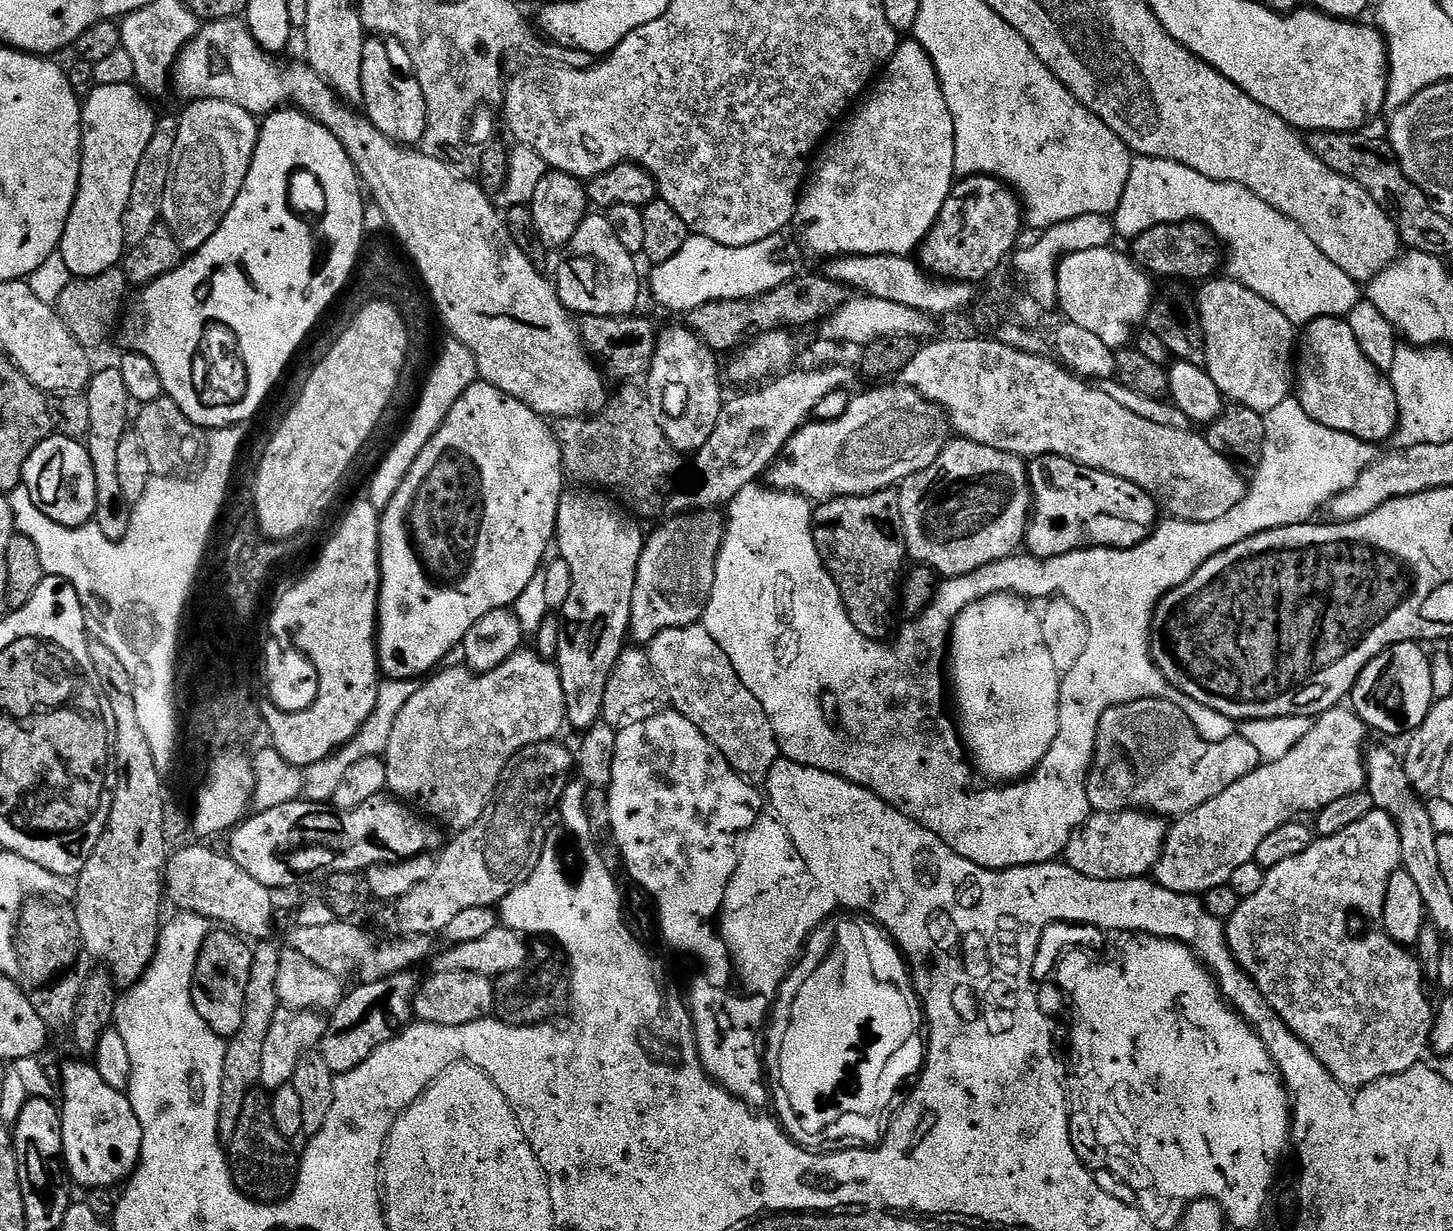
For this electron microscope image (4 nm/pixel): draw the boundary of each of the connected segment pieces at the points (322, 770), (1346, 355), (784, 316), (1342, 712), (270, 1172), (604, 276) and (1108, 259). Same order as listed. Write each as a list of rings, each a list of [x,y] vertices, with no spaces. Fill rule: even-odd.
[[[381,679],[377,690],[377,703],[368,720],[360,728],[359,735],[353,737],[345,747],[341,747],[335,753],[334,758],[326,759],[323,763],[313,764],[312,767],[303,769],[304,796],[311,800],[313,804],[331,801],[332,790],[335,788],[336,783],[340,781],[340,773],[346,771],[352,765],[353,760],[360,760],[363,756],[383,753],[398,714],[402,712],[406,702],[415,694],[416,689],[417,685],[410,680]]]
[[[1331,316],[1303,325],[1298,352],[1294,392],[1314,422],[1374,445],[1395,433],[1398,393],[1363,353],[1347,319]]]
[[[823,274],[800,276],[787,280],[773,292],[753,296],[751,300],[715,300],[691,309],[687,313],[687,323],[692,331],[715,353],[731,353],[749,338],[755,338],[767,332],[797,330],[807,324],[819,325],[827,316],[833,316],[848,299],[849,289],[834,282]]]
[[[1348,706],[1331,708],[1315,717],[1302,742],[1298,742],[1298,746],[1294,746],[1294,750],[1290,750],[1286,758],[1261,763],[1260,767],[1246,774],[1246,778],[1222,790],[1218,798],[1198,806],[1192,812],[1185,812],[1173,823],[1176,825],[1172,824],[1167,829],[1164,850],[1154,869],[1156,883],[1166,890],[1187,896],[1207,894],[1215,888],[1225,887],[1238,866],[1255,861],[1258,846],[1262,838],[1266,838],[1266,834],[1274,834],[1278,826],[1299,817],[1296,816],[1299,812],[1315,814],[1321,808],[1330,806],[1330,802],[1338,802],[1338,798],[1346,798],[1346,794],[1361,791],[1366,784],[1365,761],[1362,759],[1366,752],[1364,732],[1366,733],[1364,721]]]
[[[264,1090],[249,1092],[244,1097],[242,1114],[232,1129],[232,1138],[226,1148],[236,1189],[260,1204],[278,1204],[288,1199],[298,1171],[298,1160],[292,1157],[292,1147],[290,1141],[276,1129],[271,1095]]]
[[[595,214],[585,216],[564,254],[564,261],[556,268],[554,287],[560,293],[560,300],[569,313],[580,316],[631,316],[637,311],[640,276],[636,273],[636,264],[632,261],[627,246],[616,237],[616,228],[606,217]]]
[[[1109,246],[1065,255],[1059,261],[1055,273],[1058,308],[1068,315],[1065,316],[1067,323],[1090,330],[1110,349],[1119,350],[1133,339],[1132,328],[1139,324],[1141,327],[1147,321],[1154,303],[1154,280],[1131,255],[1124,253],[1123,256],[1114,249]]]

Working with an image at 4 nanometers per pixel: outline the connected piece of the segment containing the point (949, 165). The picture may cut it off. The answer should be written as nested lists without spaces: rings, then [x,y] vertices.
[[[908,38],[905,44],[904,41],[897,43],[896,53],[892,55],[891,60],[883,65],[878,79],[871,85],[870,91],[863,97],[863,100],[864,105],[860,109],[857,107],[847,117],[847,120],[849,119],[848,125],[841,130],[840,137],[828,149],[825,147],[819,153],[819,156],[821,155],[820,165],[817,168],[815,165],[814,171],[807,177],[796,201],[794,229],[796,228],[797,234],[800,235],[805,250],[813,252],[816,256],[824,256],[823,258],[835,258],[837,256],[908,256],[912,254],[912,251],[916,247],[919,249],[923,245],[924,239],[928,237],[928,231],[934,226],[946,198],[952,192],[952,185],[957,179],[956,167],[954,166],[954,122],[950,110],[946,106],[946,98],[940,89],[940,79],[936,77],[936,68],[921,44],[916,43],[915,39],[912,38]]]

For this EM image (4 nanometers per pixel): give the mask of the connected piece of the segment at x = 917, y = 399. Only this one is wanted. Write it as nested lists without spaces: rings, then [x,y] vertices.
[[[895,386],[896,388],[876,388],[873,392],[864,392],[861,396],[853,395],[848,402],[848,408],[841,417],[836,420],[822,421],[816,420],[804,425],[803,428],[797,429],[784,445],[782,455],[773,463],[768,472],[768,479],[771,487],[786,492],[796,492],[799,495],[807,496],[812,502],[823,502],[826,500],[835,500],[837,496],[868,496],[871,492],[881,492],[883,488],[891,488],[899,485],[906,478],[926,470],[936,461],[938,454],[944,449],[945,444],[950,439],[950,424],[946,419],[945,413],[932,404],[929,400],[924,399],[920,393],[915,392],[912,388]]]

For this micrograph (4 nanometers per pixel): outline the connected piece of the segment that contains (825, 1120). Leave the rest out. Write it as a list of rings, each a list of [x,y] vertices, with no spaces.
[[[856,921],[856,924],[840,924],[840,932],[832,932],[832,948],[828,948],[828,956],[820,956],[820,952],[816,952],[816,968],[820,968],[820,972],[816,972],[816,976],[812,976],[812,984],[808,984],[808,988],[804,988],[804,996],[799,997],[791,1031],[787,1034],[788,1040],[784,1045],[784,1084],[788,1084],[793,1108],[796,1108],[796,1112],[800,1112],[800,1124],[796,1124],[796,1132],[791,1134],[791,1138],[801,1147],[807,1148],[818,1148],[821,1147],[820,1144],[834,1142],[838,1138],[854,1138],[860,1128],[880,1130],[880,1112],[884,1112],[884,1104],[888,1101],[888,1096],[892,1096],[892,1088],[896,1088],[896,1080],[900,1080],[900,1076],[904,1076],[904,1072],[912,1072],[912,1068],[916,1068],[916,1060],[920,1060],[920,1036],[916,1036],[916,1000],[912,1000],[912,988],[908,988],[908,980],[904,979],[904,969],[900,968],[900,961],[897,960],[897,956],[890,954],[890,947],[885,947],[882,937],[876,932],[875,928],[868,928],[868,924],[860,924],[859,921]]]

